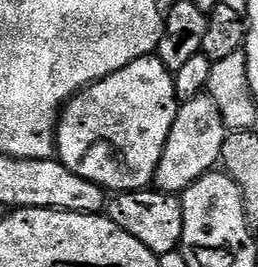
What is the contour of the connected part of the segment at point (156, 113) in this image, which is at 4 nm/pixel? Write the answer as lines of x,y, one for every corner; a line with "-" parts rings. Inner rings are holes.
156,56
136,60
128,64
128,68
120,68
120,72
94,82
89,89
75,94
66,103
58,119
57,157
72,172
84,176
84,180
92,180
107,192
145,190
153,183
154,174
158,171
179,105
174,74
169,68

